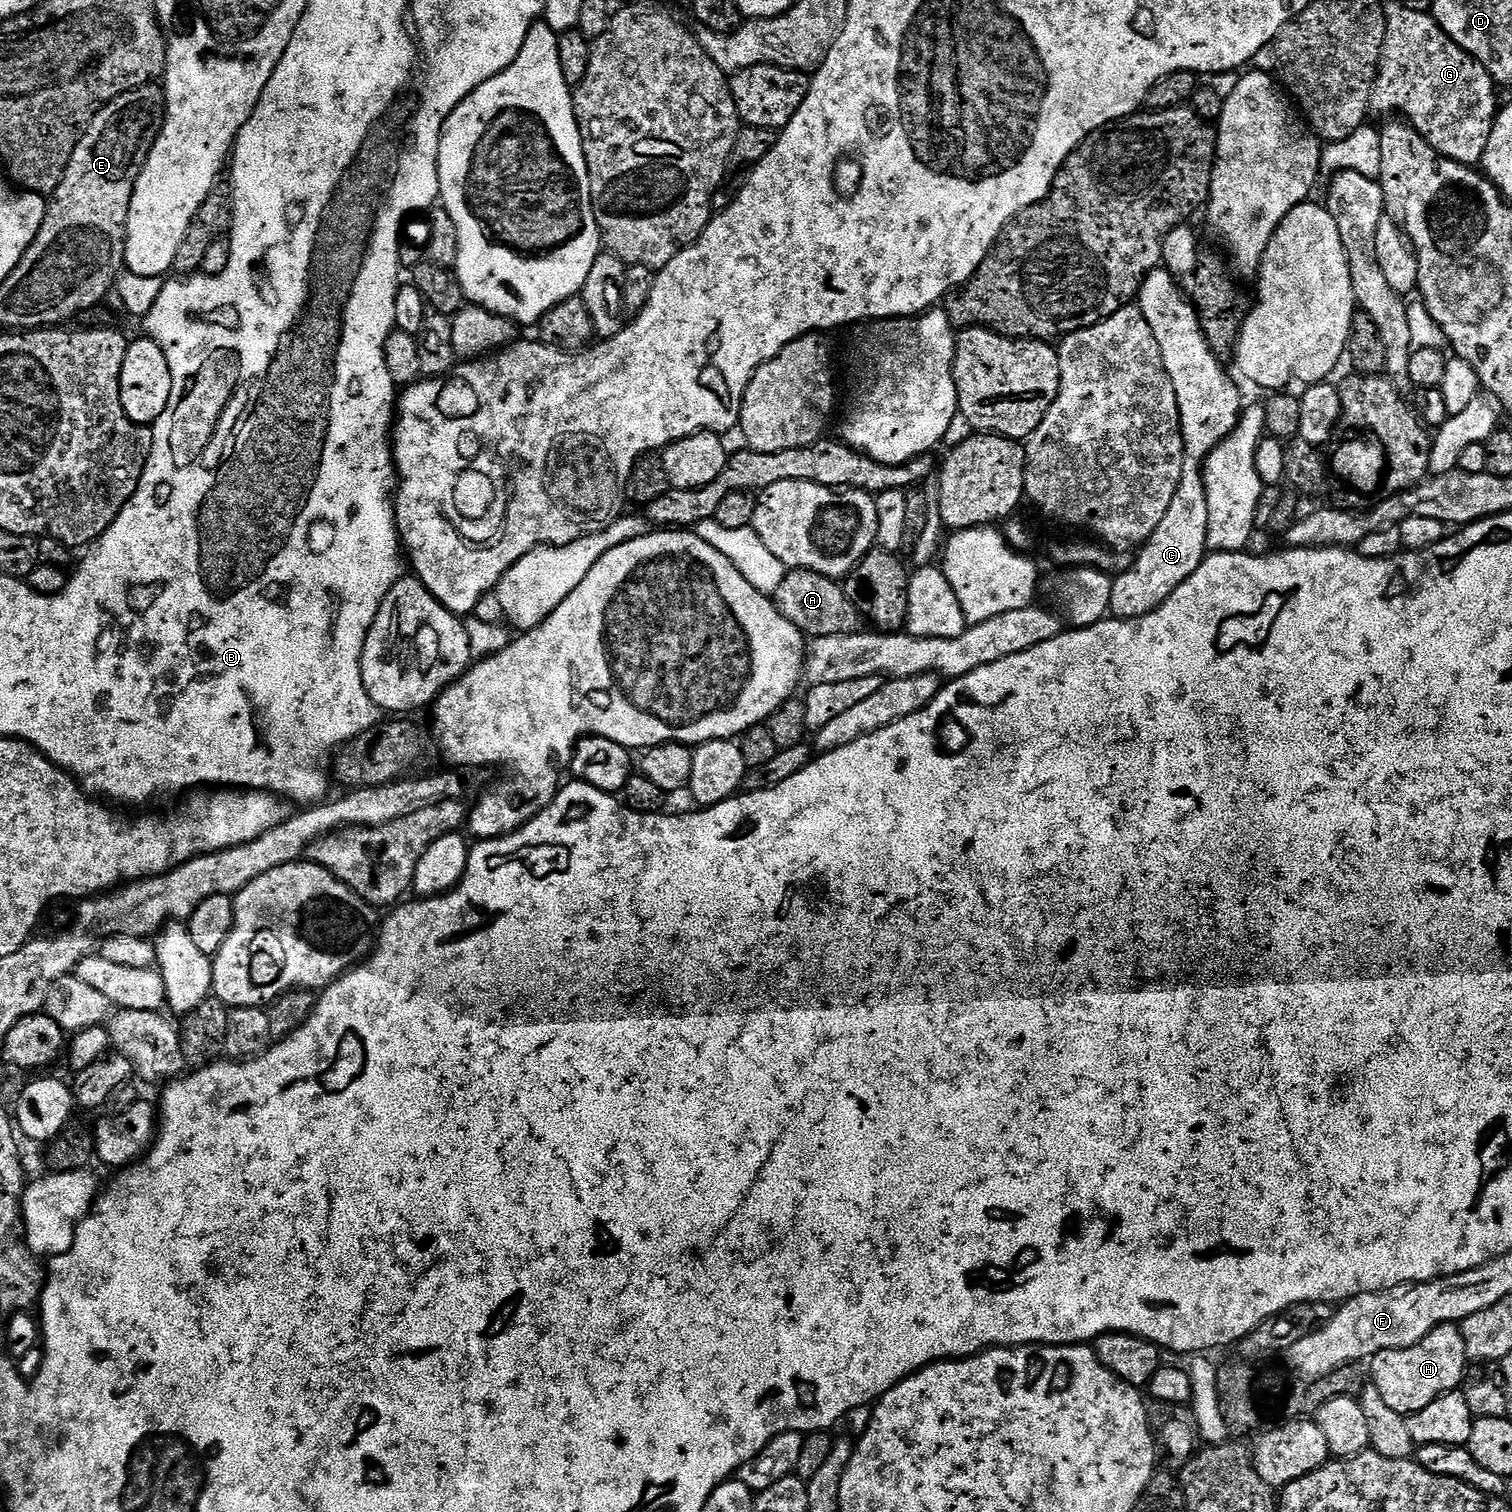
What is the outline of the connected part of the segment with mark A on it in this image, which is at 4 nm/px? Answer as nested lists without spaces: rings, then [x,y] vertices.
[[[805,568],[785,571],[774,593],[774,603],[777,610],[808,638],[830,634],[850,634],[859,632],[862,628],[860,611],[852,605],[852,600],[844,592],[843,587],[829,576],[823,576]]]

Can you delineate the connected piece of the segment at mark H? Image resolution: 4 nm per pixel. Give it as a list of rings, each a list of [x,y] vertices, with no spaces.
[[[1439,1324],[1433,1332],[1426,1334],[1414,1346],[1382,1350],[1371,1357],[1370,1384],[1382,1394],[1382,1402],[1390,1406],[1399,1416],[1405,1418],[1418,1410],[1426,1410],[1446,1392],[1455,1392],[1464,1384],[1466,1371],[1464,1364],[1469,1363],[1466,1342],[1456,1324]]]

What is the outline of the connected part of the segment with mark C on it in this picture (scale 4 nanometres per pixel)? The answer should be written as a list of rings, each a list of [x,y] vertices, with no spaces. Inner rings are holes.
[[[1206,494],[1202,496],[1174,496],[1170,498],[1170,506],[1166,514],[1162,514],[1162,522],[1158,522],[1158,530],[1150,534],[1150,538],[1135,553],[1128,567],[1112,580],[1112,593],[1108,611],[1117,620],[1133,620],[1139,616],[1150,614],[1194,570],[1208,552],[1208,511],[1206,510]]]

